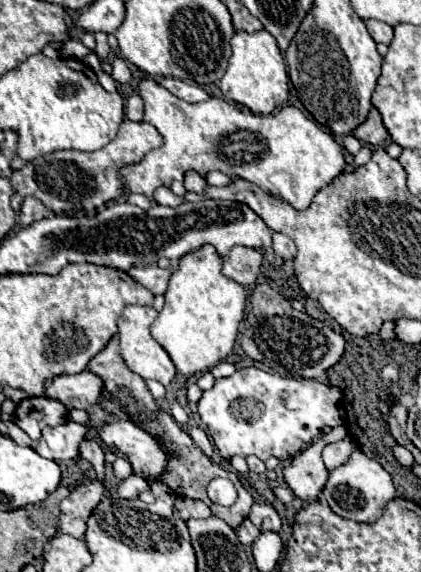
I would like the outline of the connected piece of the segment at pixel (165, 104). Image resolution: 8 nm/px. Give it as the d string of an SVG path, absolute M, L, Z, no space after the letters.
M142 78L136 92L144 100L144 120L164 136L164 144L148 152L142 162L124 166L122 176L128 192L144 194L150 200L156 188L170 186L172 180L184 180L186 170L198 170L202 176L210 170L220 170L230 178L250 180L264 192L286 200L292 208L304 210L316 192L340 176L346 166L342 146L334 136L318 128L294 106L262 116L248 110L242 112L222 98L188 104L152 78Z

